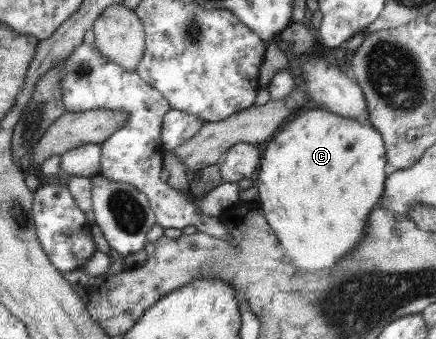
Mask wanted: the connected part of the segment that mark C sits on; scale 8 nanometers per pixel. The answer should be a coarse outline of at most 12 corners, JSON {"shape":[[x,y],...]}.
{"shape":[[303,109],[261,151],[259,205],[321,270],[383,194],[366,117]]}

